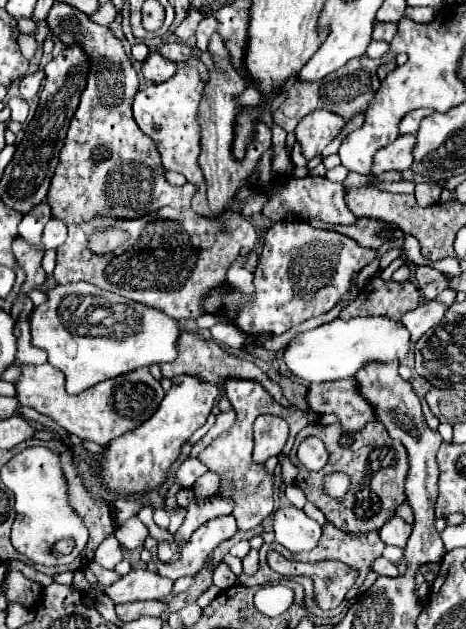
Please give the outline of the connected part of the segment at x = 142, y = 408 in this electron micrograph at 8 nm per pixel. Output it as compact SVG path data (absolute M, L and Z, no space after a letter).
M42 364L22 368L22 376L16 382L16 398L22 402L22 406L30 406L40 414L50 416L58 426L66 428L70 434L106 446L112 440L124 436L126 432L132 432L142 422L146 422L164 400L164 390L148 368L140 368L136 372L104 380L82 394L70 396L66 392L64 372L52 368L52 364Z

